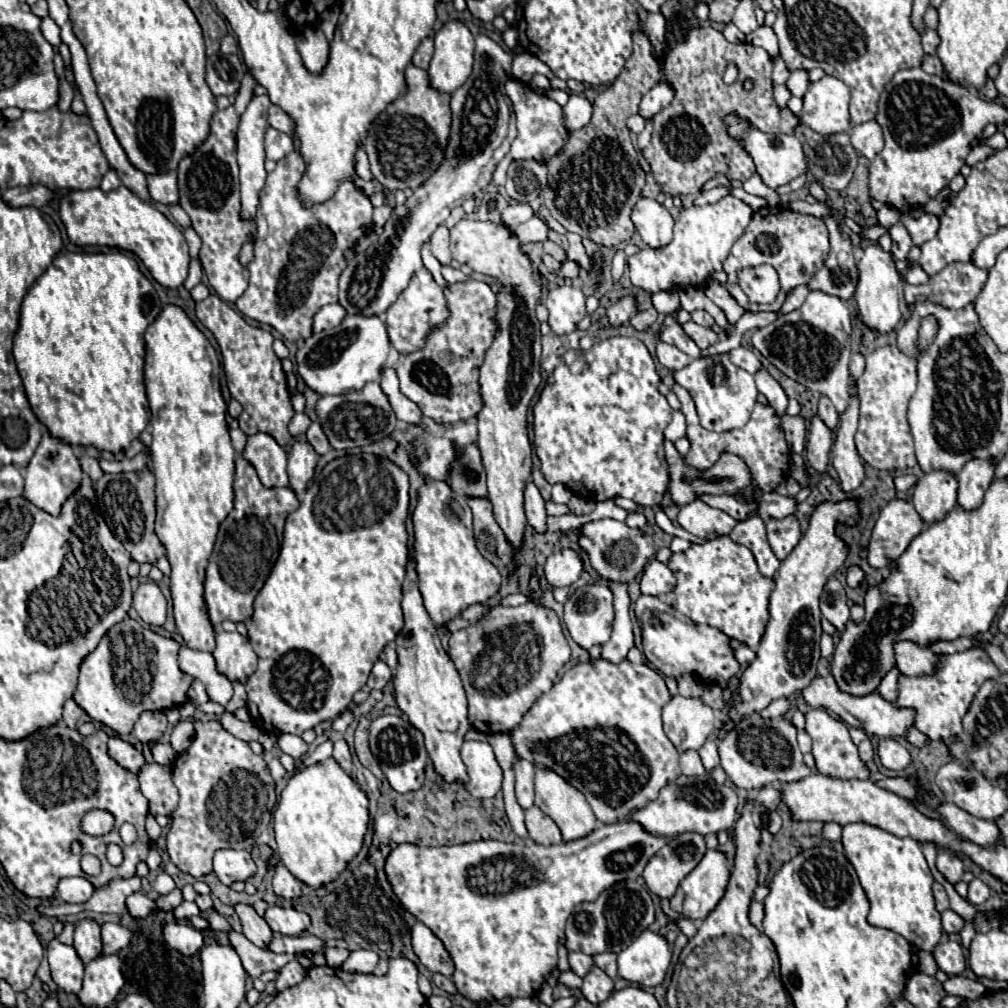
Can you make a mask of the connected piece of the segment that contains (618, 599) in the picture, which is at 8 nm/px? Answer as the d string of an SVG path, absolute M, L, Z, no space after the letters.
M607 581L609 589L615 595L615 621L613 621L613 633L609 643L601 647L601 657L611 663L619 663L627 657L629 649L633 647L633 631L631 631L631 617L629 617L629 593L627 583L613 583Z

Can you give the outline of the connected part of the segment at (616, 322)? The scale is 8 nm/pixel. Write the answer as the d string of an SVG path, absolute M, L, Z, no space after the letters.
M623 297L621 301L617 301L615 305L611 305L607 309L607 319L611 327L621 327L623 323L627 323L635 313L635 299L633 297Z

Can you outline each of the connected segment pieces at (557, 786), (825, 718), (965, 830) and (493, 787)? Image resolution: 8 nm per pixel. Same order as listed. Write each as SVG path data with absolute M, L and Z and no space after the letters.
M543 765L535 767L535 805L559 825L565 841L581 839L597 827L597 817L591 811L585 795L581 795L581 791L577 791L573 785L569 785L561 775L557 775L555 771L551 771Z
M811 709L809 713L805 713L805 721L805 731L813 739L813 757L817 763L817 771L839 779L869 779L869 771L865 763L861 763L857 747L853 745L845 723L831 717L825 709Z
M949 803L941 805L941 815L945 815L945 821L953 827L953 831L959 837L965 837L979 847L993 849L993 847L1001 845L1001 833L993 821L977 819L977 817L969 815L967 811L959 809L957 805L949 805Z
M465 741L461 747L461 759L467 765L469 783L465 789L473 797L495 797L501 791L503 769L497 763L493 747L481 741Z

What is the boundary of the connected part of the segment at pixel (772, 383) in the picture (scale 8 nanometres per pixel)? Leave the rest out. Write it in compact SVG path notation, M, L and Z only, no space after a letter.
M759 369L759 371L755 373L755 383L757 383L759 393L763 393L763 395L767 397L767 401L769 401L769 405L775 409L775 413L777 413L779 417L783 417L785 411L787 411L787 405L789 405L789 399L787 399L787 395L785 395L783 387L769 375L767 369Z

